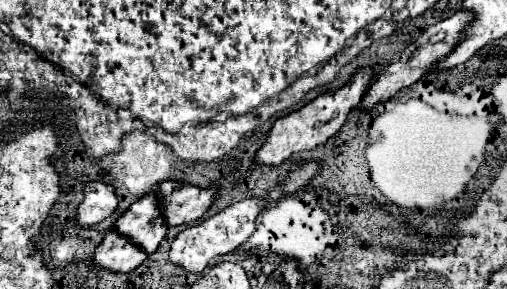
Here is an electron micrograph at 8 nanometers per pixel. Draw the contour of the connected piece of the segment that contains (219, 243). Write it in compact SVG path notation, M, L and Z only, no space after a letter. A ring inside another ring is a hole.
M244 199L244 201L238 201L230 207L226 207L224 211L216 213L214 217L210 219L204 219L192 227L186 227L184 231L180 231L176 235L176 239L172 241L172 247L170 247L170 259L172 259L172 265L184 269L186 273L202 273L208 263L220 255L226 255L226 253L232 253L236 251L244 241L250 239L250 235L254 233L254 219L258 215L258 211L262 209L260 203L268 203L266 199Z

